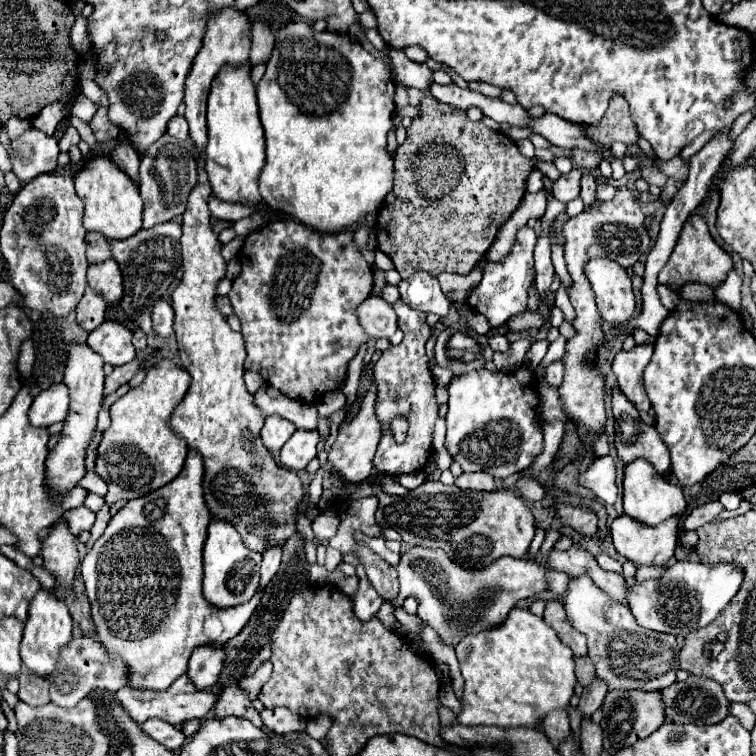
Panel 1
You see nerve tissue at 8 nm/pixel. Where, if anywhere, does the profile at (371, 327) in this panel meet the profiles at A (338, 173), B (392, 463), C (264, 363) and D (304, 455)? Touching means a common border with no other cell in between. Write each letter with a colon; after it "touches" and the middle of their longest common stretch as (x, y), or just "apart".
A: apart
B: touches (396, 316)
C: touches (357, 318)
D: apart

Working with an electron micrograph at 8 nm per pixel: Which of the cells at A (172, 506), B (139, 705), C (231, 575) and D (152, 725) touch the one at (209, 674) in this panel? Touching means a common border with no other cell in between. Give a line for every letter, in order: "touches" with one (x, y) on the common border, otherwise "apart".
A: touches (195, 647)
B: touches (193, 684)
C: apart
D: apart

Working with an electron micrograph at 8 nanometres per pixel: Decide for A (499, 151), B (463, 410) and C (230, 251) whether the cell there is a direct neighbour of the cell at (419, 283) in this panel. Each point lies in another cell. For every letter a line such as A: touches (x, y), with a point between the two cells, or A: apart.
A: touches (418, 271)
B: apart
C: apart

